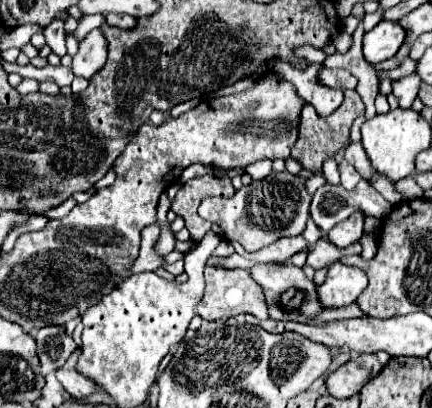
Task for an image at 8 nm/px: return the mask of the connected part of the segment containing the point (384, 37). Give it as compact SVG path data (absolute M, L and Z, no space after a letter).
M383 20L363 36L363 58L369 64L393 58L405 40L405 30L397 22Z

